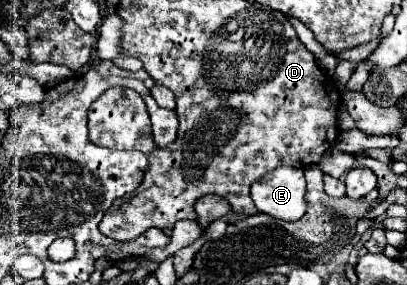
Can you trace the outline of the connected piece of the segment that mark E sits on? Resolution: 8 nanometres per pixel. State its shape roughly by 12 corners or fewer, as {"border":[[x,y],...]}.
{"border":[[282,166],[252,186],[256,208],[280,220],[306,212],[300,168]]}

